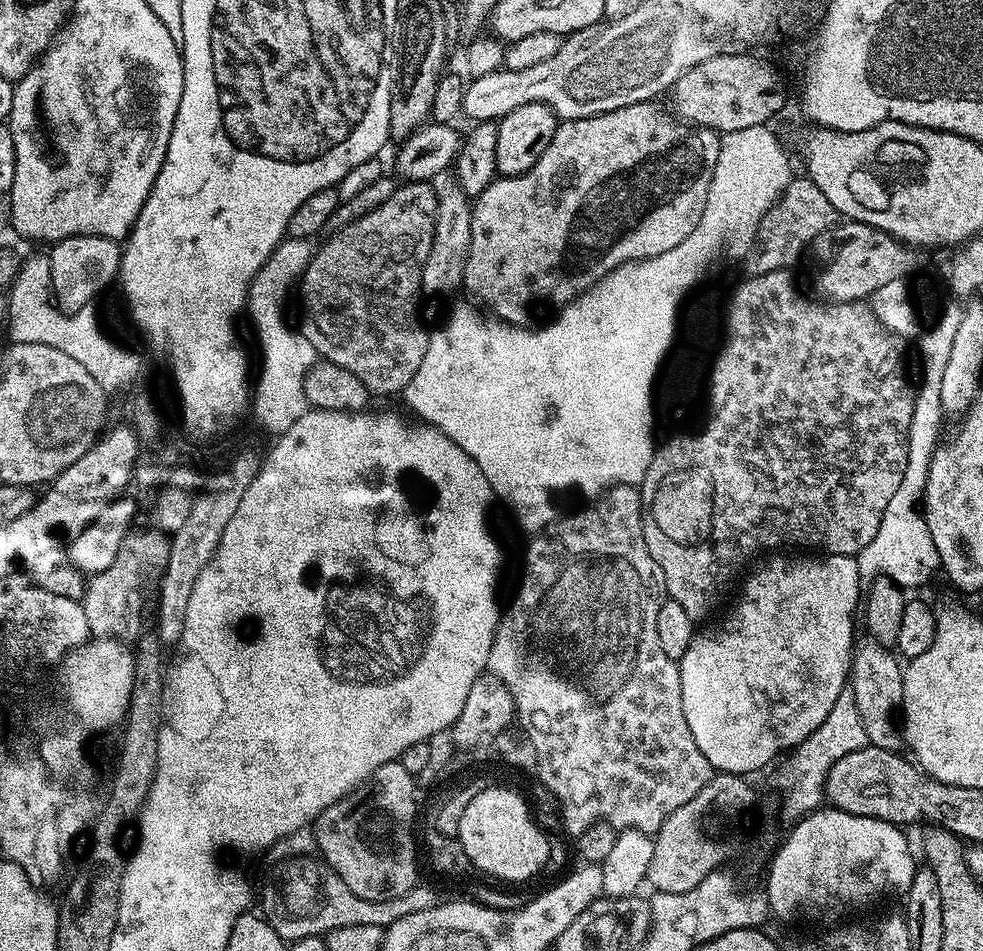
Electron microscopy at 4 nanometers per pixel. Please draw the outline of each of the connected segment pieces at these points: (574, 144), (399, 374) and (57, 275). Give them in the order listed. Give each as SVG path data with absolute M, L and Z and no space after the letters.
M644 100L640 104L631 104L618 110L603 112L597 116L587 116L577 120L565 120L557 123L554 138L550 138L550 146L542 150L538 162L522 176L505 176L496 178L486 186L479 196L475 197L472 207L472 233L468 256L465 258L463 287L476 292L481 305L489 304L491 311L501 320L510 324L527 325L528 320L543 314L547 308L559 310L569 304L574 297L594 286L608 272L628 260L646 259L648 256L660 255L663 251L678 246L702 218L703 208L707 204L707 191L710 190L712 171L718 162L720 139L711 128L689 126L687 123L670 124L673 113L664 113L659 103Z
M404 182L390 194L390 198L382 202L374 210L370 210L368 214L358 217L349 224L345 224L339 231L333 231L330 240L326 241L321 248L315 249L312 260L308 264L308 269L304 272L302 279L298 284L298 292L304 295L304 321L298 324L299 331L304 333L304 337L310 342L310 346L314 346L317 357L334 362L338 366L342 366L346 370L350 370L350 374L354 374L354 378L358 378L358 382L362 382L362 386L366 386L369 393L373 397L376 396L392 396L403 393L404 387L410 382L410 378L414 378L414 374L418 374L418 366L422 366L422 358L426 358L426 346L430 335L429 329L424 329L424 324L420 321L420 298L422 299L421 288L423 286L422 274L423 264L427 261L427 255L430 254L432 239L435 234L435 218L436 218L436 202L437 189L428 182Z
M78 235L57 241L49 251L54 302L61 312L73 317L84 306L95 301L104 288L104 280L119 275L121 245L98 235Z

